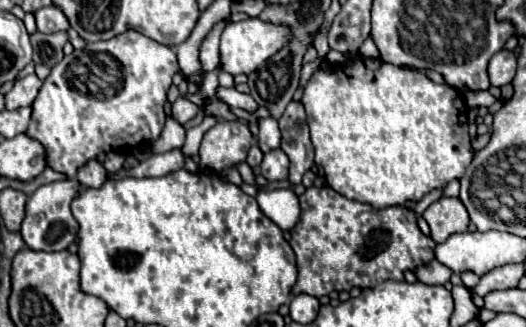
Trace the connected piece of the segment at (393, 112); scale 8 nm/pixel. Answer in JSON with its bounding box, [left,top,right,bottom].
[302,52,474,208]

